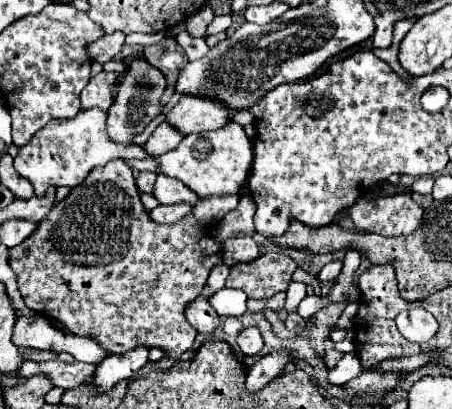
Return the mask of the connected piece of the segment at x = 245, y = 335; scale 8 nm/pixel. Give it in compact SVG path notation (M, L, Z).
M247 327L237 335L237 343L245 355L257 355L263 349L263 339L257 327Z

